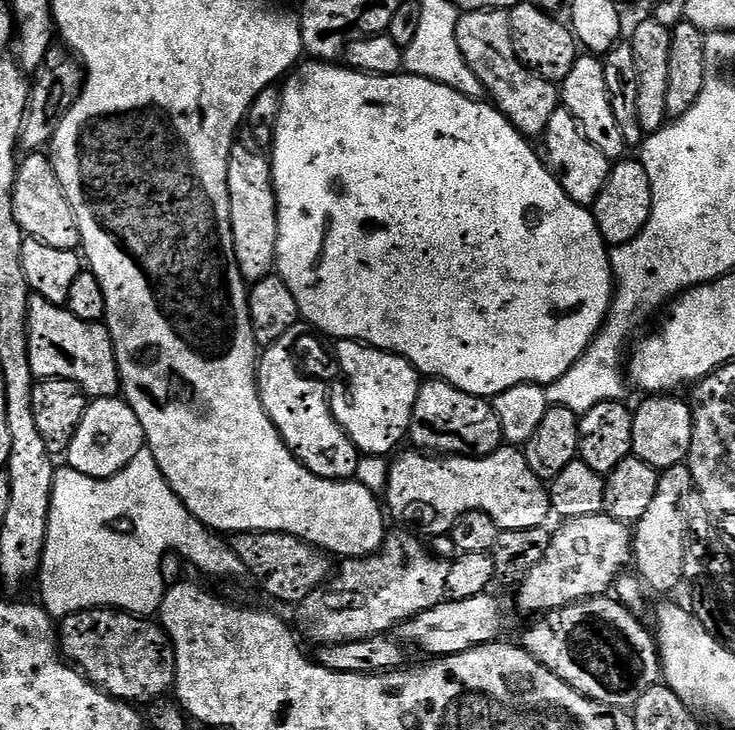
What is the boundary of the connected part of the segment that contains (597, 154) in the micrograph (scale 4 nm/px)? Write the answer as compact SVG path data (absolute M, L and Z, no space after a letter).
M563 106L557 108L550 122L546 122L542 143L544 143L542 152L546 157L546 163L556 175L562 190L566 190L568 197L575 204L585 206L595 204L598 194L602 194L606 186L608 175L612 173L613 161L608 160L606 154L602 154L602 150L598 150L598 146L594 146L594 142L586 138L586 134L582 134L578 122Z

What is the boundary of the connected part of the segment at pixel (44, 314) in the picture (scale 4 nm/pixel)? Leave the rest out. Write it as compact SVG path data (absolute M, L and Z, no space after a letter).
M33 295L28 302L28 357L33 377L42 380L53 380L60 376L63 380L72 380L89 397L116 396L121 391L120 371L112 345L112 335L103 323L91 324L82 322L82 318L74 318L67 307L48 304L46 298Z

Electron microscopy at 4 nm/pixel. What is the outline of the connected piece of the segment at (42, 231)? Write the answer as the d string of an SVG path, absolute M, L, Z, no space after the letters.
M43 151L29 152L19 161L12 201L14 218L25 237L58 246L58 250L75 249L79 245L80 231L74 210L52 169L51 159Z

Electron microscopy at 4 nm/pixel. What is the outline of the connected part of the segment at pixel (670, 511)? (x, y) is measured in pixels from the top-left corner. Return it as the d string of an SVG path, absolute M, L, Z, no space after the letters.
M687 463L663 469L658 478L658 491L654 493L646 514L642 514L635 524L632 534L634 572L640 577L645 589L672 592L683 582L690 539L688 503L691 500L694 500L694 478Z

